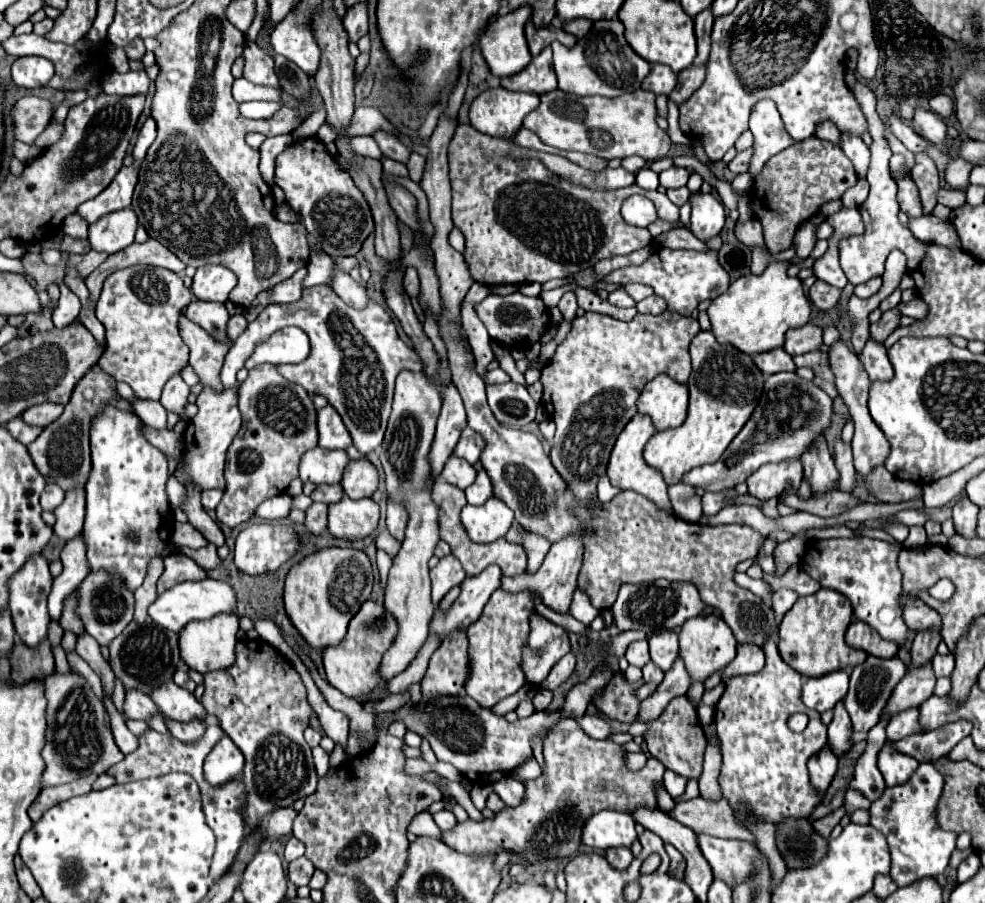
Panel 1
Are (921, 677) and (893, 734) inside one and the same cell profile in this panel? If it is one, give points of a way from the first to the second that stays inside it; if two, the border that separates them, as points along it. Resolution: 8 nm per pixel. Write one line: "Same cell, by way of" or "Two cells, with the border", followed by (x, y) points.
Two cells, with the border (888, 720), (892, 719), (893, 717), (896, 717), (896, 714), (903, 713), (903, 711), (909, 709), (918, 710)

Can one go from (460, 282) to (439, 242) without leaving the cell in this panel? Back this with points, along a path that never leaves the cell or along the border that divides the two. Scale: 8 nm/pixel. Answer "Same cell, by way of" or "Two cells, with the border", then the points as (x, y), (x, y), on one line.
Same cell, by way of (449, 262)

